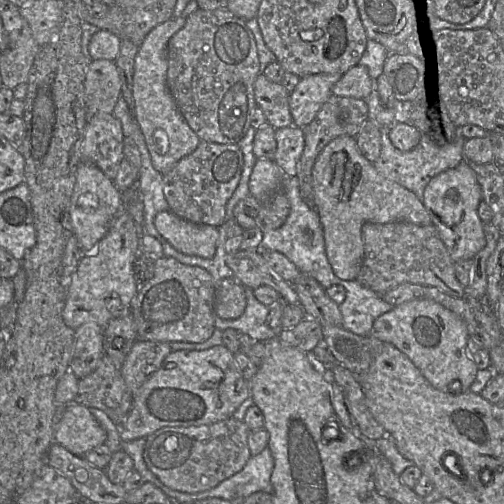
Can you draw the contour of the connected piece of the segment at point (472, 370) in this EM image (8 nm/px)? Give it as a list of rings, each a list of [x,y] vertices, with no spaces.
[[[416,299],[394,306],[374,321],[371,336],[394,345],[413,362],[434,388],[442,392],[450,393],[450,384],[458,380],[461,383],[460,392],[451,394],[464,393],[475,381],[478,367],[468,353],[467,341],[470,336],[465,323],[455,313],[433,300]]]

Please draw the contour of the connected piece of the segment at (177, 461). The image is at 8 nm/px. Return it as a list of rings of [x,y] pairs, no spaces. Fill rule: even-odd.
[[[232,417],[206,425],[188,427],[163,427],[150,434],[143,449],[143,458],[148,469],[167,487],[186,493],[198,493],[209,490],[221,481],[239,472],[249,460],[248,447],[250,429],[243,421]]]

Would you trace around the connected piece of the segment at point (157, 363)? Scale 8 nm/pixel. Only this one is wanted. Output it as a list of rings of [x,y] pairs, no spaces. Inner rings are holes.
[[[136,340],[121,366],[121,374],[133,395],[158,370],[171,352],[170,343]]]

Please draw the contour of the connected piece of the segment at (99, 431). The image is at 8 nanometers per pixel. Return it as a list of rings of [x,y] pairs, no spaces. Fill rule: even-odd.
[[[75,402],[67,405],[55,427],[55,443],[79,457],[104,444],[106,439],[106,431],[89,408]]]

